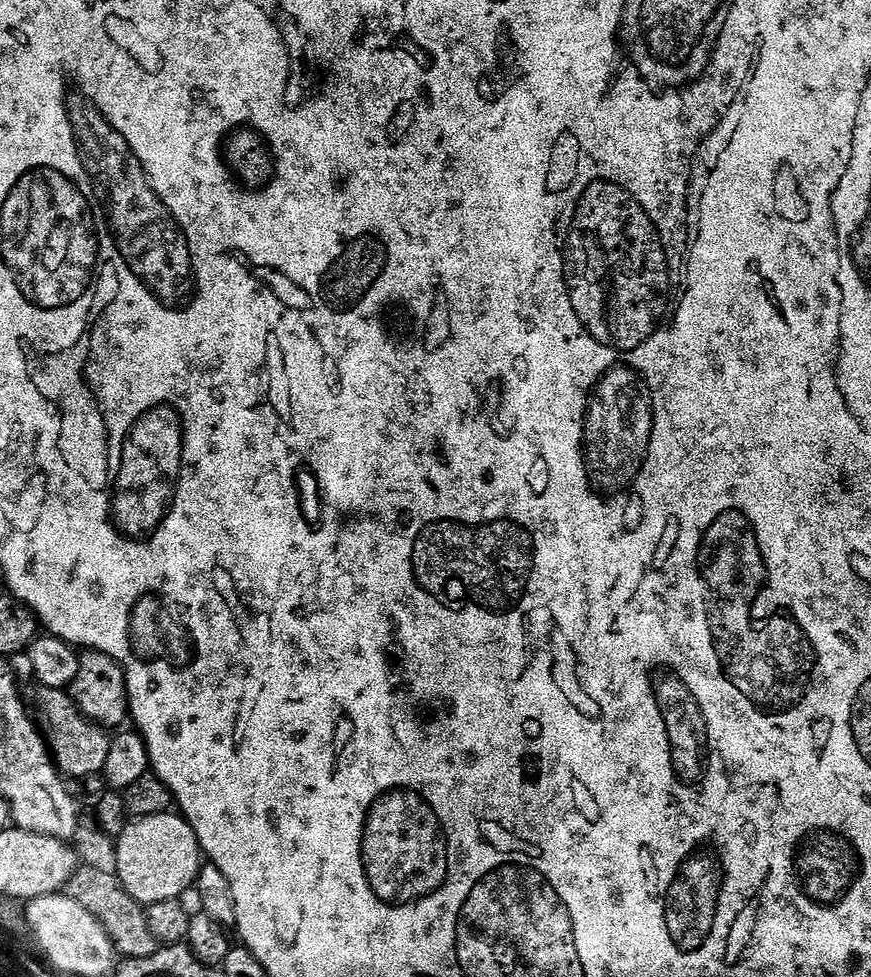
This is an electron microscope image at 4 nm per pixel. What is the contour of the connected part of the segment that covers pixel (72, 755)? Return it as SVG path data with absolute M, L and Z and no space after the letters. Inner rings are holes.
M40 688L40 716L48 723L46 740L50 745L54 763L65 777L80 780L83 776L99 777L110 754L112 736L101 725L92 723L82 715L79 706L72 701L67 691L58 688Z

